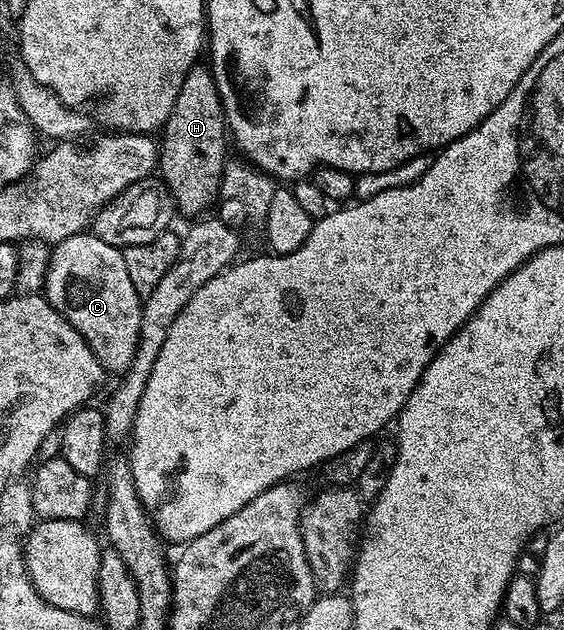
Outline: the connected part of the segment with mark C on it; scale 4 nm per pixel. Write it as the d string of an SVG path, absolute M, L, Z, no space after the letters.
M90 231L78 232L65 238L50 249L47 257L47 277L42 291L47 301L82 334L83 340L101 362L104 373L121 374L129 370L133 356L137 354L137 342L141 334L143 300L137 294L132 280L129 279L129 270L125 270L123 249L114 248L101 241Z

